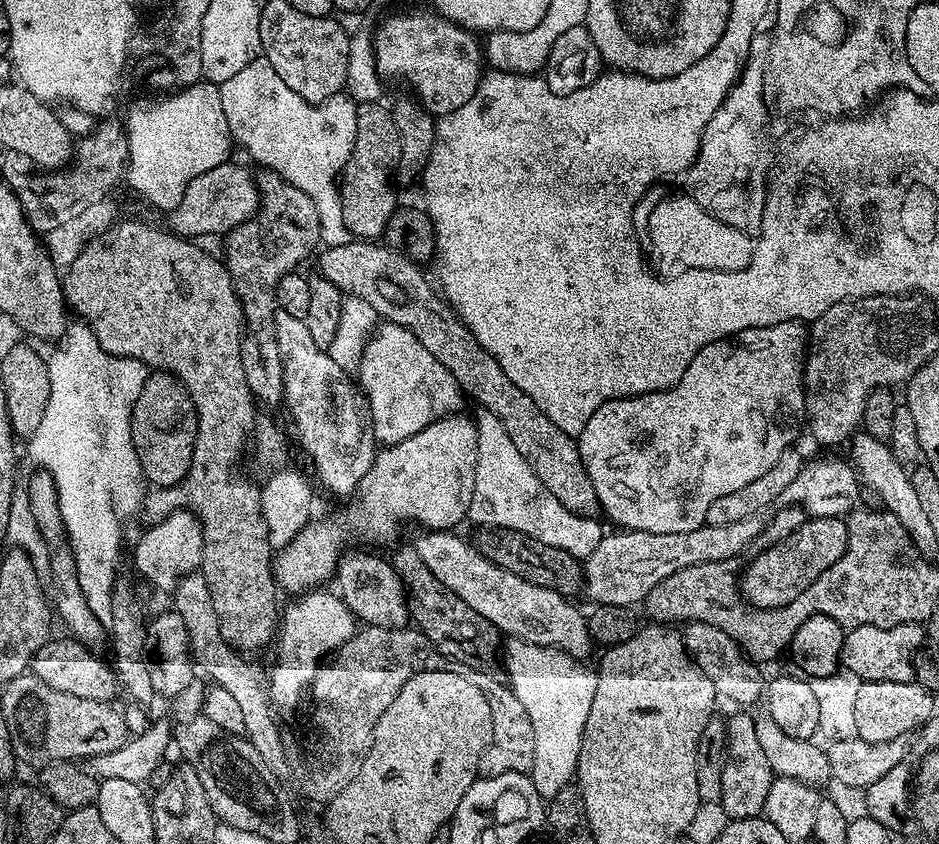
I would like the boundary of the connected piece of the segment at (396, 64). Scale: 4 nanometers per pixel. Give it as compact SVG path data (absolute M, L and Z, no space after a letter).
M435 11L428 12L396 12L388 16L372 36L372 53L376 59L378 74L385 80L401 80L413 88L415 99L419 100L428 115L439 118L458 110L458 106L466 106L470 98L474 98L474 90L478 90L480 79L486 71L484 49L477 33L447 20Z

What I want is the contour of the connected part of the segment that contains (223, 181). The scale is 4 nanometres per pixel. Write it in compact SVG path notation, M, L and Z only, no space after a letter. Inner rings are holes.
M225 162L208 168L192 179L181 193L178 206L169 211L169 229L173 235L198 240L200 236L229 232L251 219L259 207L259 192L255 179L244 167Z

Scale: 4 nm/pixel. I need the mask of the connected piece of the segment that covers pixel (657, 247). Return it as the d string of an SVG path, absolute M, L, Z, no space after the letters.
M687 194L663 197L650 214L647 237L652 266L661 279L677 279L686 270L740 272L752 262L753 239L714 218Z

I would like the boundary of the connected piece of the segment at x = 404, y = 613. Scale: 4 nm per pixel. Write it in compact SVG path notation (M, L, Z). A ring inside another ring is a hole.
M345 551L336 565L334 588L357 621L383 628L402 628L409 623L408 597L404 581L395 567L368 552Z

